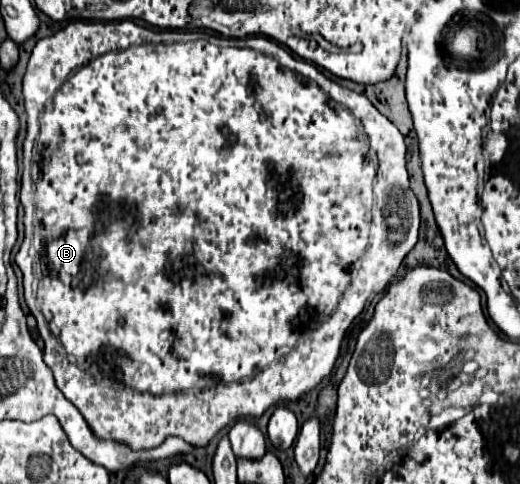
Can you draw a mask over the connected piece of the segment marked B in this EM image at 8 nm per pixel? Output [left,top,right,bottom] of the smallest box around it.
[19,19,419,450]

